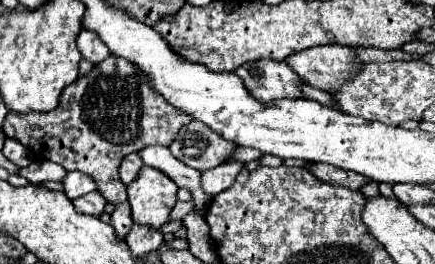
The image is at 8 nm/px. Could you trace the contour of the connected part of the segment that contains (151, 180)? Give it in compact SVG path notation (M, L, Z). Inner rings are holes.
M143 167L139 177L127 187L131 215L137 223L161 229L171 221L171 209L177 203L177 185L155 171L153 167Z

